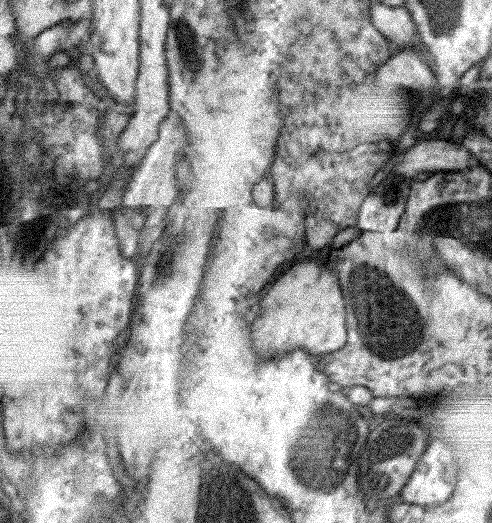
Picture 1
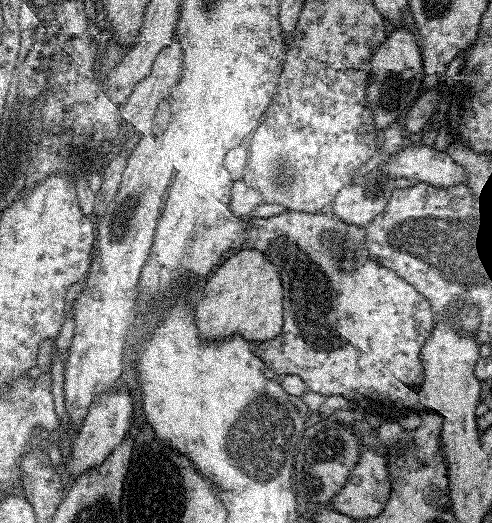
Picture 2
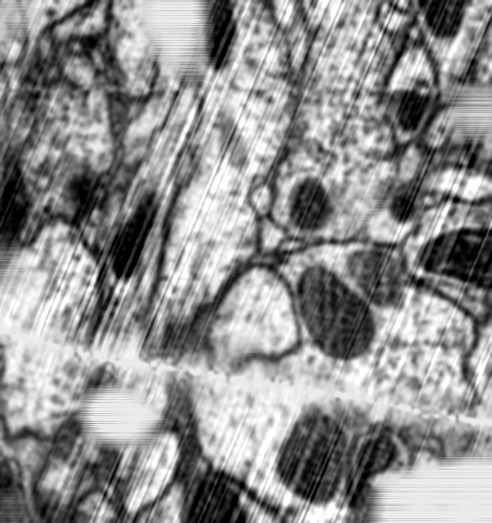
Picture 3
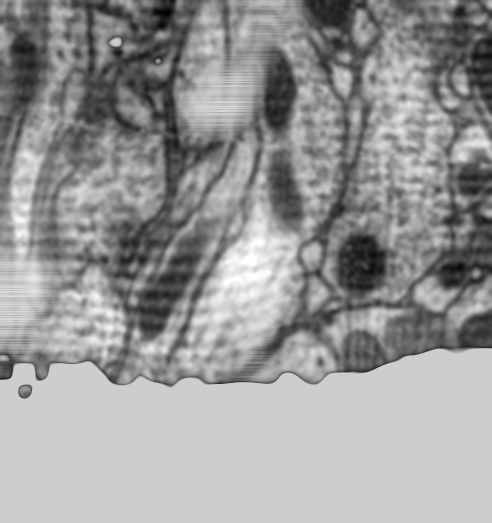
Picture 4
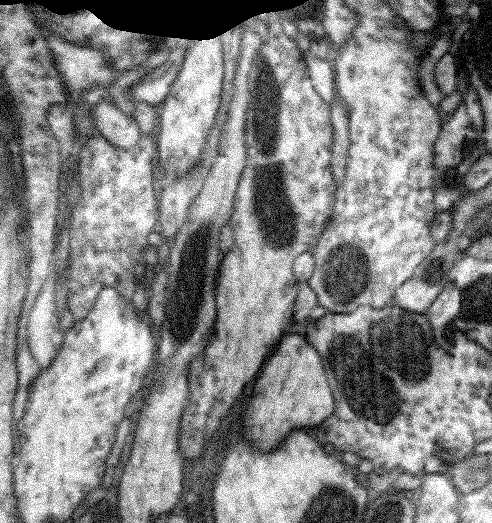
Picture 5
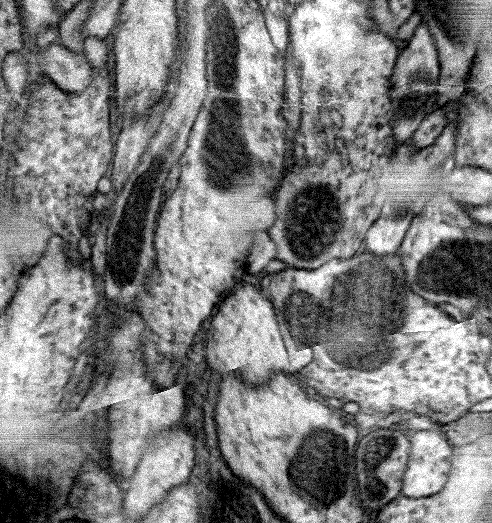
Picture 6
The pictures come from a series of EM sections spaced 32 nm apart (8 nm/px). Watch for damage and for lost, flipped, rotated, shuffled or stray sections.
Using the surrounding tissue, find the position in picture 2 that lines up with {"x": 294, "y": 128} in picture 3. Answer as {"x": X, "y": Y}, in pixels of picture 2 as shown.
{"x": 276, "y": 95}

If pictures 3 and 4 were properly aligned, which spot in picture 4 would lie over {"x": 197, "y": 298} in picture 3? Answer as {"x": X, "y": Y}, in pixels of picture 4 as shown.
{"x": 222, "y": 367}

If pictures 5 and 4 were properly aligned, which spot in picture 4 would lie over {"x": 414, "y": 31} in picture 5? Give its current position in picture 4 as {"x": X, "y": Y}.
{"x": 431, "y": 41}

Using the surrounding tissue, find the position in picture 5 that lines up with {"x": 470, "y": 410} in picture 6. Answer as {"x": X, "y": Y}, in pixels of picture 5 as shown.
{"x": 476, "y": 450}

